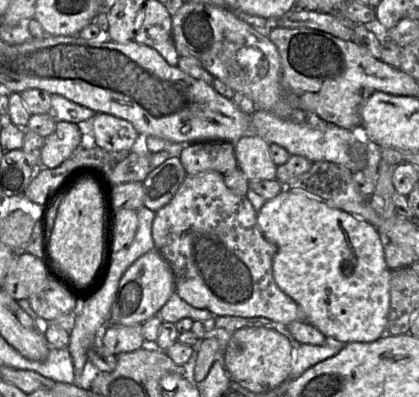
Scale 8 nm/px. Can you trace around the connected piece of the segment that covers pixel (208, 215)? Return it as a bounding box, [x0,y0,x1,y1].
[152,171,306,325]

